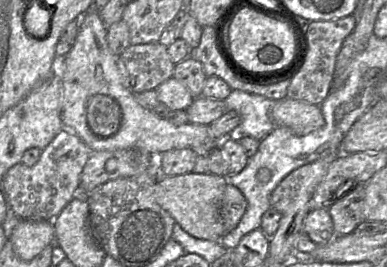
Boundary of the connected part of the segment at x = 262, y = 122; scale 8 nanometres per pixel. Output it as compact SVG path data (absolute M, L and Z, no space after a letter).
M232 90L224 101L228 111L235 111L240 115L237 136L250 136L261 141L275 129L276 125L270 117L274 100L241 90Z

